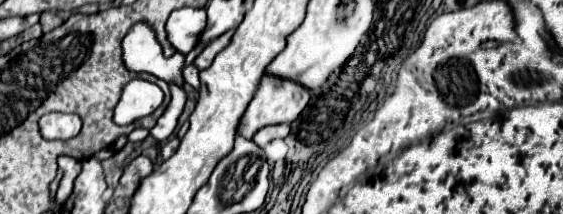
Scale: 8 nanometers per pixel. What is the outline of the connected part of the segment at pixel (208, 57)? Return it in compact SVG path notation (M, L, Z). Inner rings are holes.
M227 31L227 33L223 33L221 37L213 39L213 41L199 53L199 57L195 59L195 65L199 65L199 69L207 69L207 67L213 63L215 55L217 55L221 49L225 49L225 47L229 45L231 35L233 35L233 31Z

